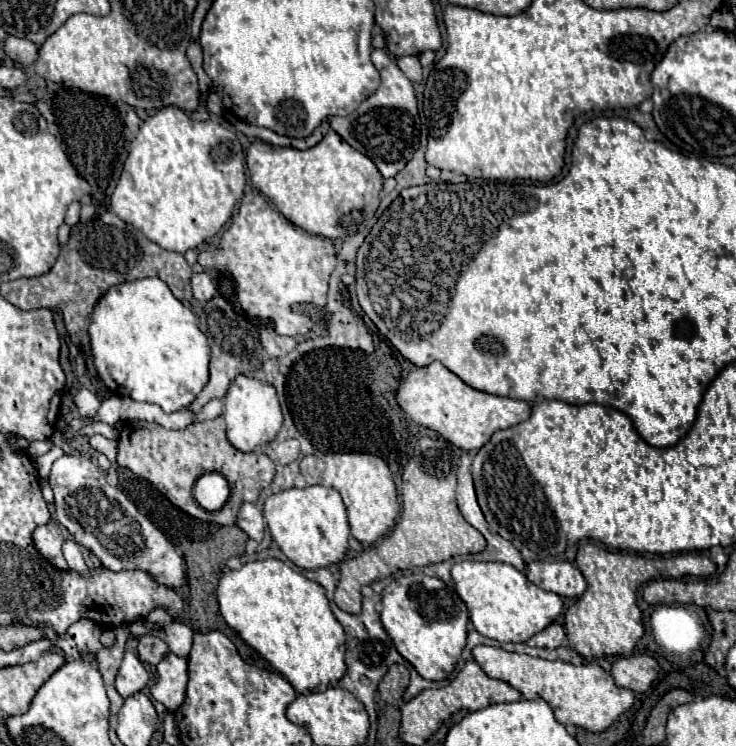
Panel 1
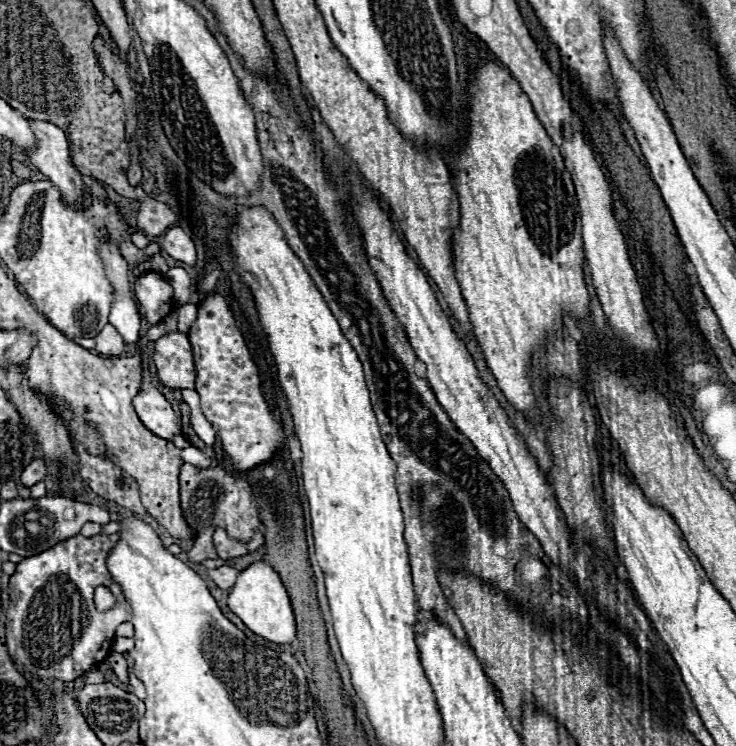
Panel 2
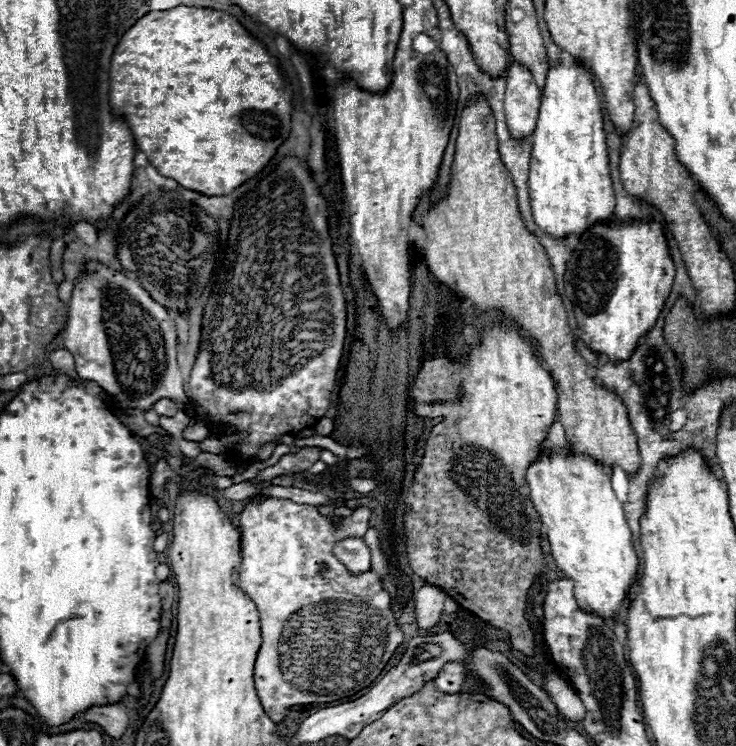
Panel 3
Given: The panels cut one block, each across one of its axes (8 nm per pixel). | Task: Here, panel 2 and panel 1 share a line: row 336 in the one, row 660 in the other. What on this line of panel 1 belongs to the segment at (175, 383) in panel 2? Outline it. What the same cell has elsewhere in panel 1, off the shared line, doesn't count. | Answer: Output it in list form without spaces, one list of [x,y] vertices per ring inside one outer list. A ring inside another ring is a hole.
[[[168,652],[158,662],[158,680],[152,686],[154,700],[162,702],[170,712],[174,712],[186,694],[186,682],[188,682],[188,660],[182,656],[176,656]]]

